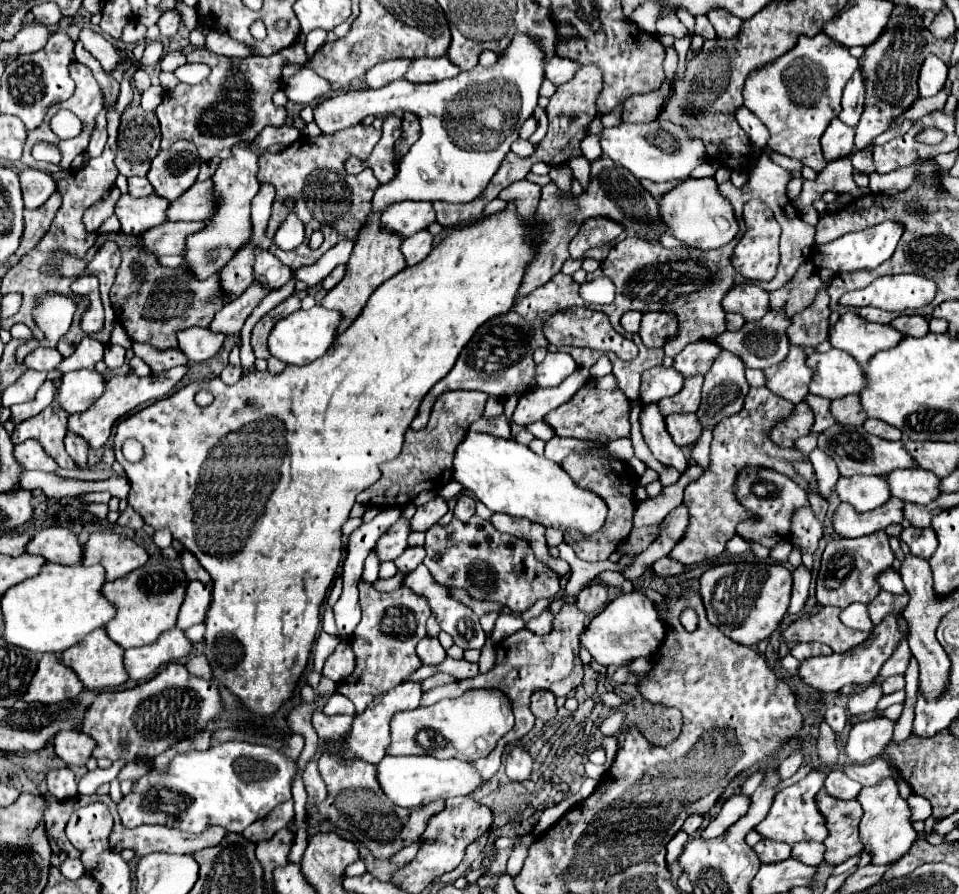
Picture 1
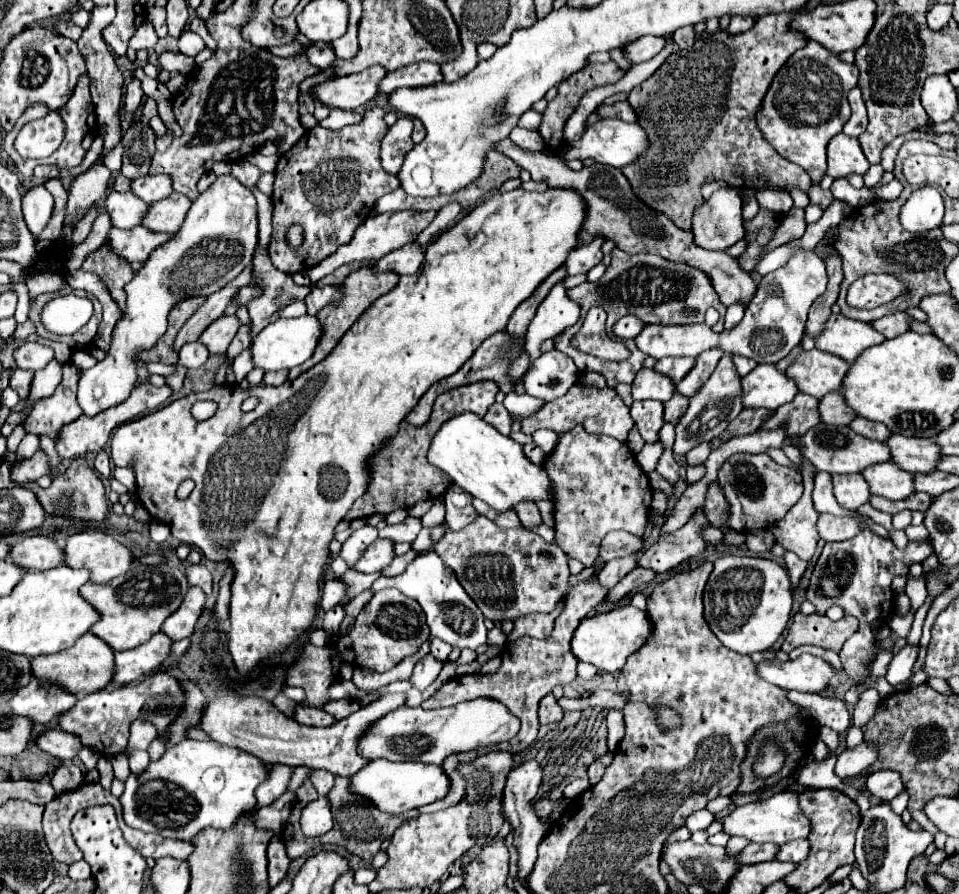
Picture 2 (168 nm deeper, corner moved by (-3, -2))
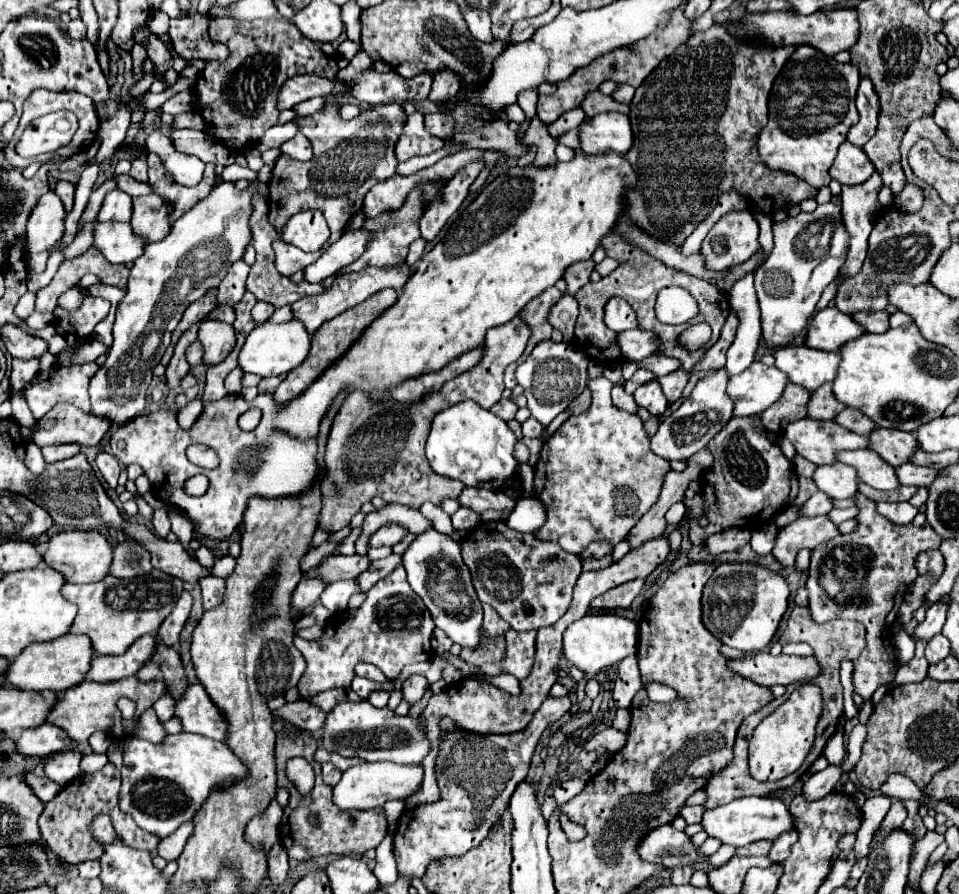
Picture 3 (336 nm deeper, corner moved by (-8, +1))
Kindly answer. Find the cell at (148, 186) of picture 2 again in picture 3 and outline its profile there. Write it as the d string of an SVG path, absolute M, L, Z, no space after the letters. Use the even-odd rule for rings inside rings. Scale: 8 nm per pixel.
M120 175L120 177L116 177L116 179L118 179L118 189L120 189L120 191L126 191L126 193L132 195L132 197L140 197L140 195L150 195L150 193L154 193L150 183L136 181L136 179L130 177L130 175Z

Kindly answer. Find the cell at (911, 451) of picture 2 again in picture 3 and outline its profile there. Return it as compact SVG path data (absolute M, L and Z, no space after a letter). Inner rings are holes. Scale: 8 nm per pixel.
M874 429L870 435L870 449L880 453L884 461L888 461L892 467L900 467L902 463L908 463L910 457L918 451L918 441L914 433L898 431L898 429Z

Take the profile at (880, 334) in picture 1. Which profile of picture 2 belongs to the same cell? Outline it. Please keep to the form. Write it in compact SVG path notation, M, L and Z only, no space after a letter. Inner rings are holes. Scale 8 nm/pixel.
M831 314L825 328L815 336L815 348L835 354L851 364L865 348L881 344L883 340L885 338L867 322L855 322L843 314Z

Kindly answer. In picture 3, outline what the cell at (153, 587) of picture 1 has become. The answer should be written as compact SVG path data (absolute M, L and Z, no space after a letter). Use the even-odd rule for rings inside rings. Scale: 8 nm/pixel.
M162 571L136 575L132 579L108 575L98 583L68 583L66 589L62 589L62 593L78 605L78 617L74 619L74 629L70 629L70 633L88 635L92 639L92 647L100 655L122 655L138 637L156 633L162 621L172 613L182 591L184 581Z

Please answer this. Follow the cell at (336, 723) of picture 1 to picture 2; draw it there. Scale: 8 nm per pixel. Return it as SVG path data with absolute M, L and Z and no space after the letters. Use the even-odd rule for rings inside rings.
M307 704L295 706L293 718L295 718L299 724L305 724L305 726L329 726L329 724L335 722L335 718L329 716L325 710L313 708L313 706L307 706Z

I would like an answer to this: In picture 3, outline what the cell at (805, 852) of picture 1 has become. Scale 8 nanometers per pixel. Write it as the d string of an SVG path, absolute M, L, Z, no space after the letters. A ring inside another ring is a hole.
M790 831L790 833L782 833L782 837L778 837L770 849L770 859L774 863L782 863L788 859L792 845L798 841L798 831Z

